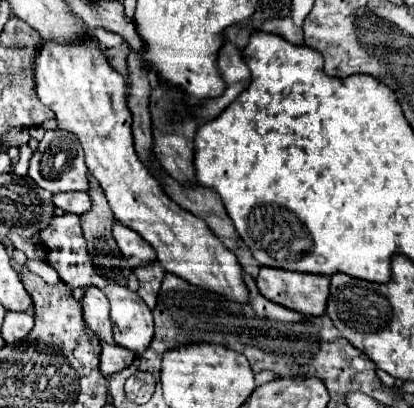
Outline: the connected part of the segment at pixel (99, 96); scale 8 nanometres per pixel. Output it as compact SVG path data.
M88 29L84 37L72 43L42 39L34 55L34 83L40 101L56 113L58 127L78 135L86 153L86 165L102 185L114 217L154 247L160 265L200 289L246 303L244 267L236 255L220 243L200 217L180 209L136 155L130 131L132 115L126 105L126 79L110 65L100 41Z

